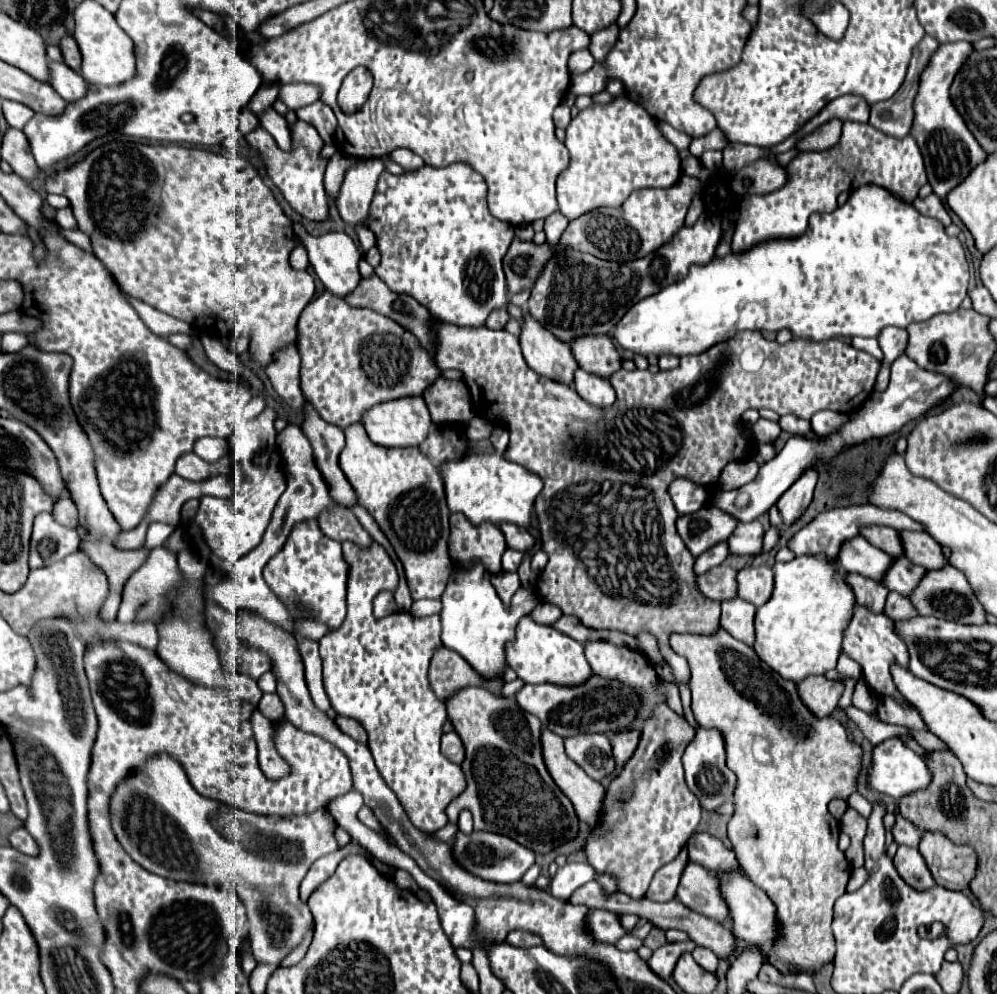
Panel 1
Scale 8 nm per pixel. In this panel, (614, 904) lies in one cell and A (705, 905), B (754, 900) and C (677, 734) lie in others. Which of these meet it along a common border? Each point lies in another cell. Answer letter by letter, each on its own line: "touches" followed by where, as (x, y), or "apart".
A: touches (700, 913)
B: touches (732, 931)
C: touches (630, 896)

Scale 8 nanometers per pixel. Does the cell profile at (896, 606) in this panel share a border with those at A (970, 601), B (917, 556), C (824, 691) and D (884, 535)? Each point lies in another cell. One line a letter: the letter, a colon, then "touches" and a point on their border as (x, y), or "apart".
A: touches (913, 605)
B: apart
C: apart
D: apart

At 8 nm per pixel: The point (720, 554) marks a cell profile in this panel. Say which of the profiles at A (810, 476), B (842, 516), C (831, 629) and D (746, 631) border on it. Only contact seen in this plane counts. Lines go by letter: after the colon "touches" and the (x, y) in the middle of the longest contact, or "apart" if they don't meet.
A: apart
B: apart
C: apart
D: apart

